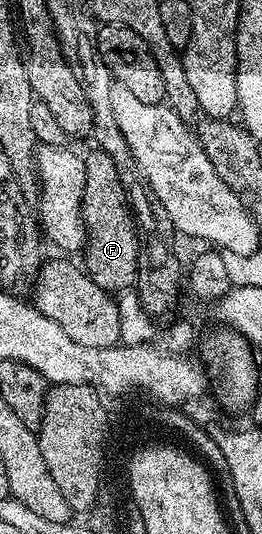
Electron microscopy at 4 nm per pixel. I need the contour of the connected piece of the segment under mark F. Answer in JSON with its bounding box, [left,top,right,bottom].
[82,146,141,294]

